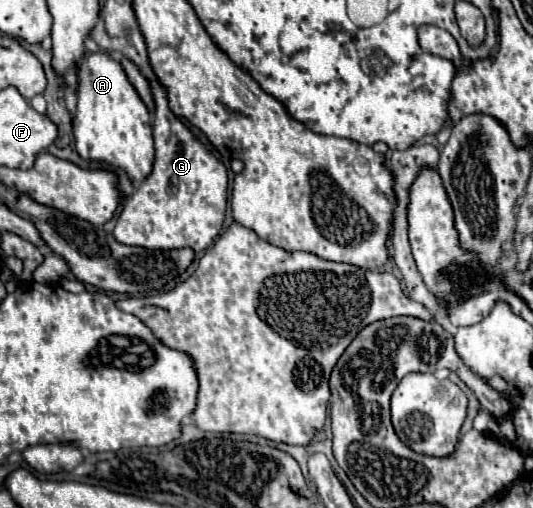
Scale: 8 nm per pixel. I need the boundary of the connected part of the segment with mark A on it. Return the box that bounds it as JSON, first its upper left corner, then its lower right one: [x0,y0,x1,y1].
[75,52,155,186]

